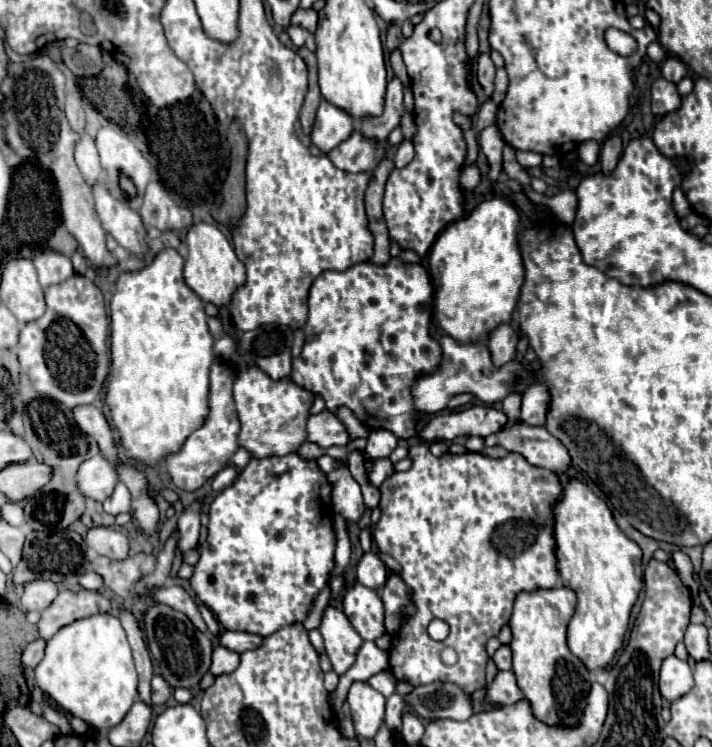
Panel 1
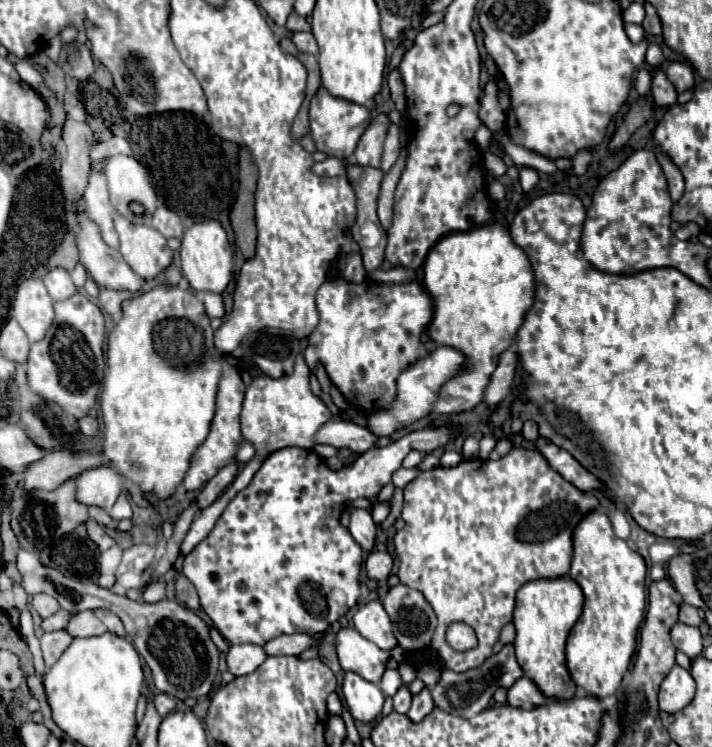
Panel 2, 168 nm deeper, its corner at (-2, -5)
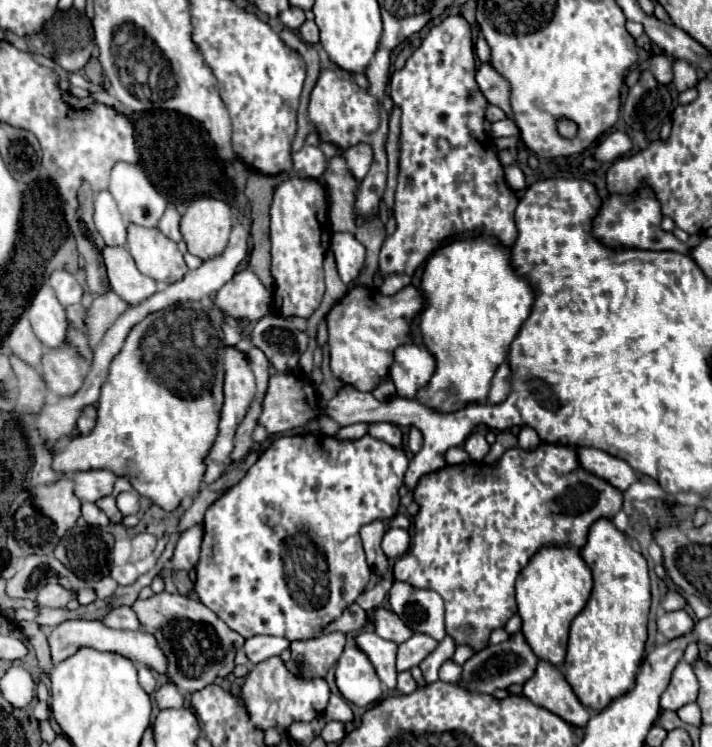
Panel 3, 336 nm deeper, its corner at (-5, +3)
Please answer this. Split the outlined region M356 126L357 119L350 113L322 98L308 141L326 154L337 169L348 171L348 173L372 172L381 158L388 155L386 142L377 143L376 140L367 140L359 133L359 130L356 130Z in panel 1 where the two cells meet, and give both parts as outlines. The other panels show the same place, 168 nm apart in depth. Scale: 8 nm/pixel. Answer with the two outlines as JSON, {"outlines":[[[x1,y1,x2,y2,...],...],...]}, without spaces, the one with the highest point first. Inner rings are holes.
{"outlines":[[[322,98,308,141,326,154,347,140,355,132,356,126,357,119,350,113]],[[355,130,347,140,326,153,337,169,348,173,372,172,381,158,388,155,386,142,367,140]]]}

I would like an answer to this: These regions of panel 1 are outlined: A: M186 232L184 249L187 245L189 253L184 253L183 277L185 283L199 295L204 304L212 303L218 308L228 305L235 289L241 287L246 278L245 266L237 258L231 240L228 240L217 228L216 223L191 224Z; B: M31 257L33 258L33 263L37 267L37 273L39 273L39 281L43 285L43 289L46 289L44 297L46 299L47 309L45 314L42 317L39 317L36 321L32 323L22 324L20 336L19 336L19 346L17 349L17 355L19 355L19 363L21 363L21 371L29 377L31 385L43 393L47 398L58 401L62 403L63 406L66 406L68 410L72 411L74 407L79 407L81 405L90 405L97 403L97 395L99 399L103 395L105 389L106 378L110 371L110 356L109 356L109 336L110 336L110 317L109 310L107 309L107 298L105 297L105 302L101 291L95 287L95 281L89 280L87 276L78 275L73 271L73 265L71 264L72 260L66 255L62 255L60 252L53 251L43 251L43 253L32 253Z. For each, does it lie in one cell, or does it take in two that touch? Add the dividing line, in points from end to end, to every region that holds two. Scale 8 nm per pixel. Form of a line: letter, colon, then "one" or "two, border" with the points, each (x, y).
A: one
B: two, border (76, 274), (62, 282), (51, 284), (46, 289)

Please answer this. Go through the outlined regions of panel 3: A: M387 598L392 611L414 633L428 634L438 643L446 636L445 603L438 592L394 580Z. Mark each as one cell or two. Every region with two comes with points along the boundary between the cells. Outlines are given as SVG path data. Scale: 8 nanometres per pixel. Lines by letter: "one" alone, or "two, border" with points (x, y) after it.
A: one

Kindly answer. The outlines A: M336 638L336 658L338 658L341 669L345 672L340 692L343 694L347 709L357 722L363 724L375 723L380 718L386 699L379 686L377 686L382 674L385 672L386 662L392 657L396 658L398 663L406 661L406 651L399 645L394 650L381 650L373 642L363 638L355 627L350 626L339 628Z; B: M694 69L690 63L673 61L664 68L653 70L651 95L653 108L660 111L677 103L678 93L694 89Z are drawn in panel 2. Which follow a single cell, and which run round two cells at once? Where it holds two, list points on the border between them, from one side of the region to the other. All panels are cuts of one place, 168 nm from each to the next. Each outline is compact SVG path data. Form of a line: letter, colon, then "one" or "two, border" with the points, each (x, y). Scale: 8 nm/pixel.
A: two, border (345, 673), (354, 672), (376, 685)
B: two, border (663, 68), (665, 76), (677, 93)

